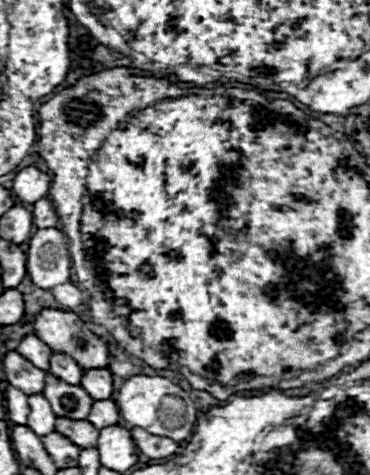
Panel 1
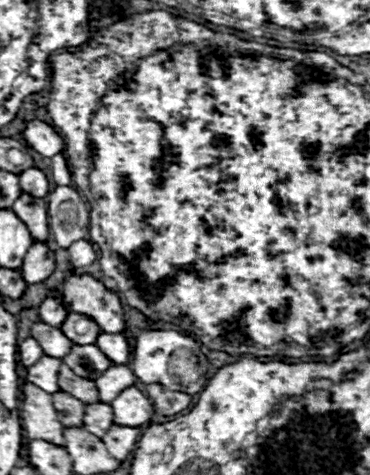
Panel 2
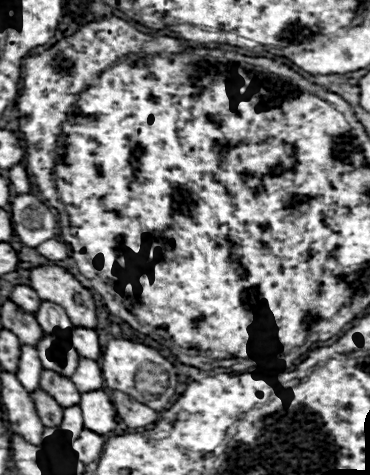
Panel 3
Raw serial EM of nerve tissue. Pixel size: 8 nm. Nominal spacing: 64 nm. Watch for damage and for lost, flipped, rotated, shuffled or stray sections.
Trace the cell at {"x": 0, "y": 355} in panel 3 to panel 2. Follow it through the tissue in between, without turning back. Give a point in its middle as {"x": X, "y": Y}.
{"x": 30, "y": 352}

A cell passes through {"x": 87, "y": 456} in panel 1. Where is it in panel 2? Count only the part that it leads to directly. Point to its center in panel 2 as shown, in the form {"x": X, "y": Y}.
{"x": 99, "y": 419}

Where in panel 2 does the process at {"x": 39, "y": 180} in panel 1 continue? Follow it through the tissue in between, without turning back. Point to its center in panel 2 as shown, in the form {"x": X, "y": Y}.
{"x": 43, "y": 138}

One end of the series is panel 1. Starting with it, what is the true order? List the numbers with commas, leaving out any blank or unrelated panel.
1, 3, 2

